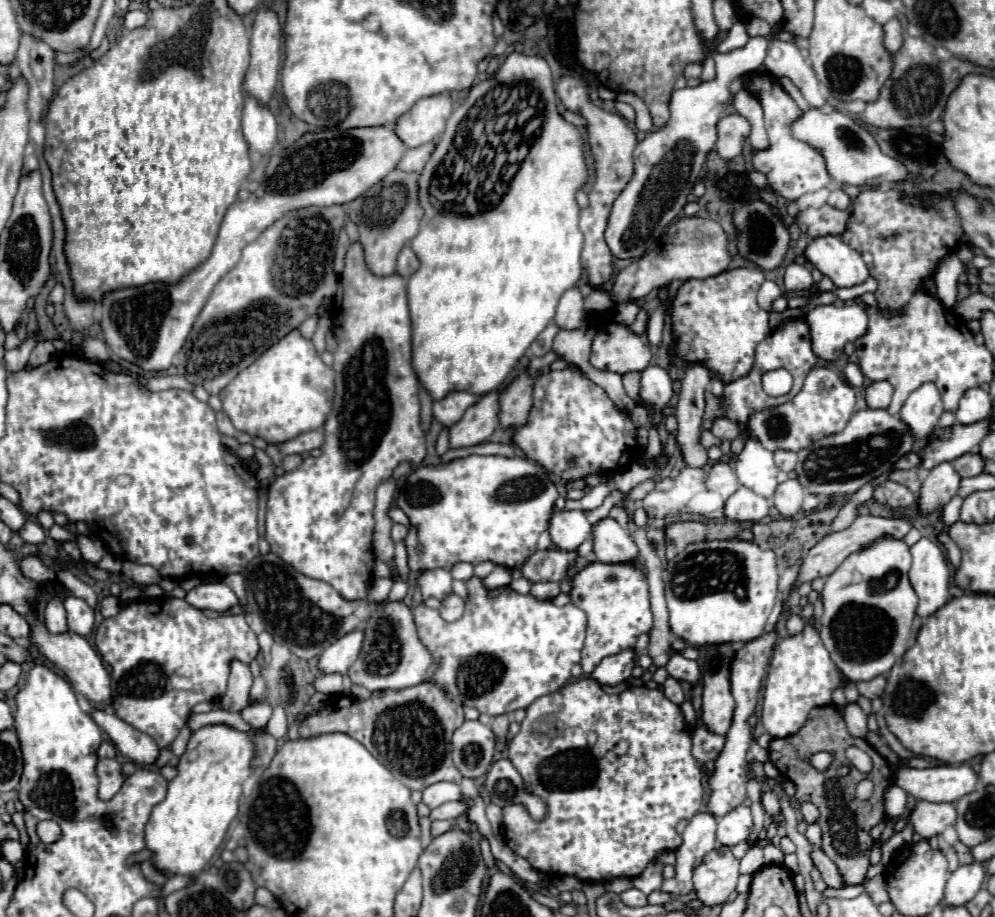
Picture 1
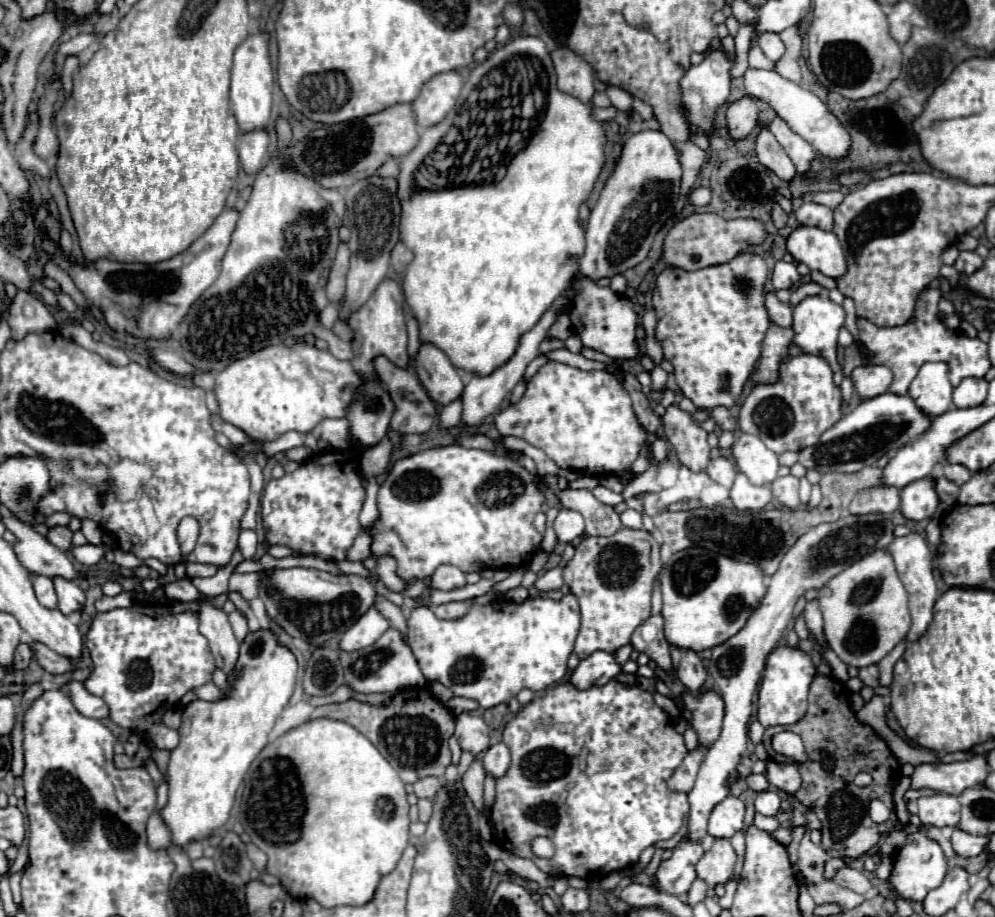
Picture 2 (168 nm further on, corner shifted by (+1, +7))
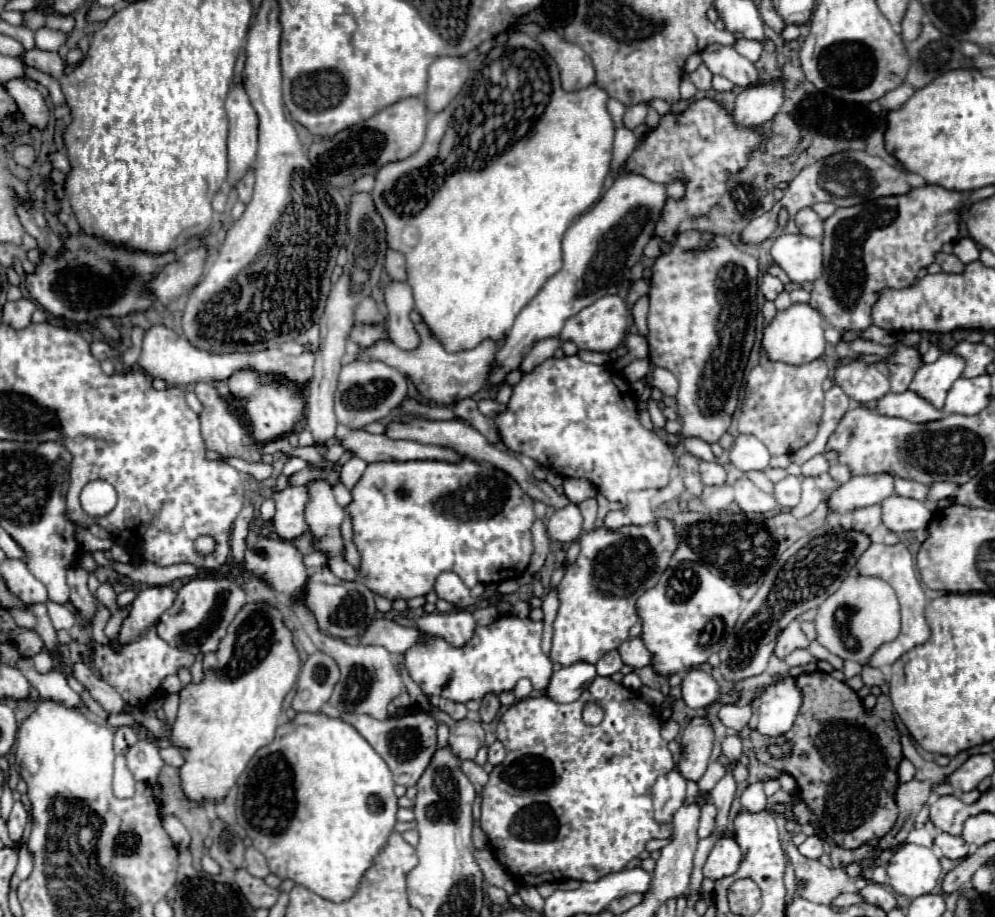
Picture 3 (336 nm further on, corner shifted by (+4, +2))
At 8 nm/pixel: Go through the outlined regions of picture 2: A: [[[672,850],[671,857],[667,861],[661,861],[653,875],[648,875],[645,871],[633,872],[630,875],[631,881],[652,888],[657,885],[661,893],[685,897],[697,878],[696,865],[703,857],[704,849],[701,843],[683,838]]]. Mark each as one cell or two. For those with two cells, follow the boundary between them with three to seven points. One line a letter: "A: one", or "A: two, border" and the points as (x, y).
A: one

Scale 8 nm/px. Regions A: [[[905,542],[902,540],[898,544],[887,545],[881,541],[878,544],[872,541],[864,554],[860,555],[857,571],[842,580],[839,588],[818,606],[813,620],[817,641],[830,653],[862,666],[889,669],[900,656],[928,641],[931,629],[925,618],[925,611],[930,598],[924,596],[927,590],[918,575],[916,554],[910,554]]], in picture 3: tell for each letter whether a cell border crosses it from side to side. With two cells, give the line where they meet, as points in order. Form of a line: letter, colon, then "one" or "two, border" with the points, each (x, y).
A: two, border (856, 572), (887, 581), (899, 603), (899, 633), (885, 642), (868, 659), (868, 664)

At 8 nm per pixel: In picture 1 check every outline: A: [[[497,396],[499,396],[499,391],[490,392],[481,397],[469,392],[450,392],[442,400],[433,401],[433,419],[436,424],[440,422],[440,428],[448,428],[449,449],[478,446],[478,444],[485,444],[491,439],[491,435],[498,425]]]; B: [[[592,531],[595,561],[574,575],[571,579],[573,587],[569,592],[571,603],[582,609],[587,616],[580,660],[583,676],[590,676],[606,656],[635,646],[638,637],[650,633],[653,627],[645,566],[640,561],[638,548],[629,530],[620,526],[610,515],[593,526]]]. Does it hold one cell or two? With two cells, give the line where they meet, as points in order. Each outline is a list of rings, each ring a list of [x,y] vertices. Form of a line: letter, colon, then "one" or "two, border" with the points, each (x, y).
A: two, border (479, 397), (464, 413), (449, 429)
B: two, border (595, 561), (597, 560), (601, 563), (631, 562), (643, 570)

